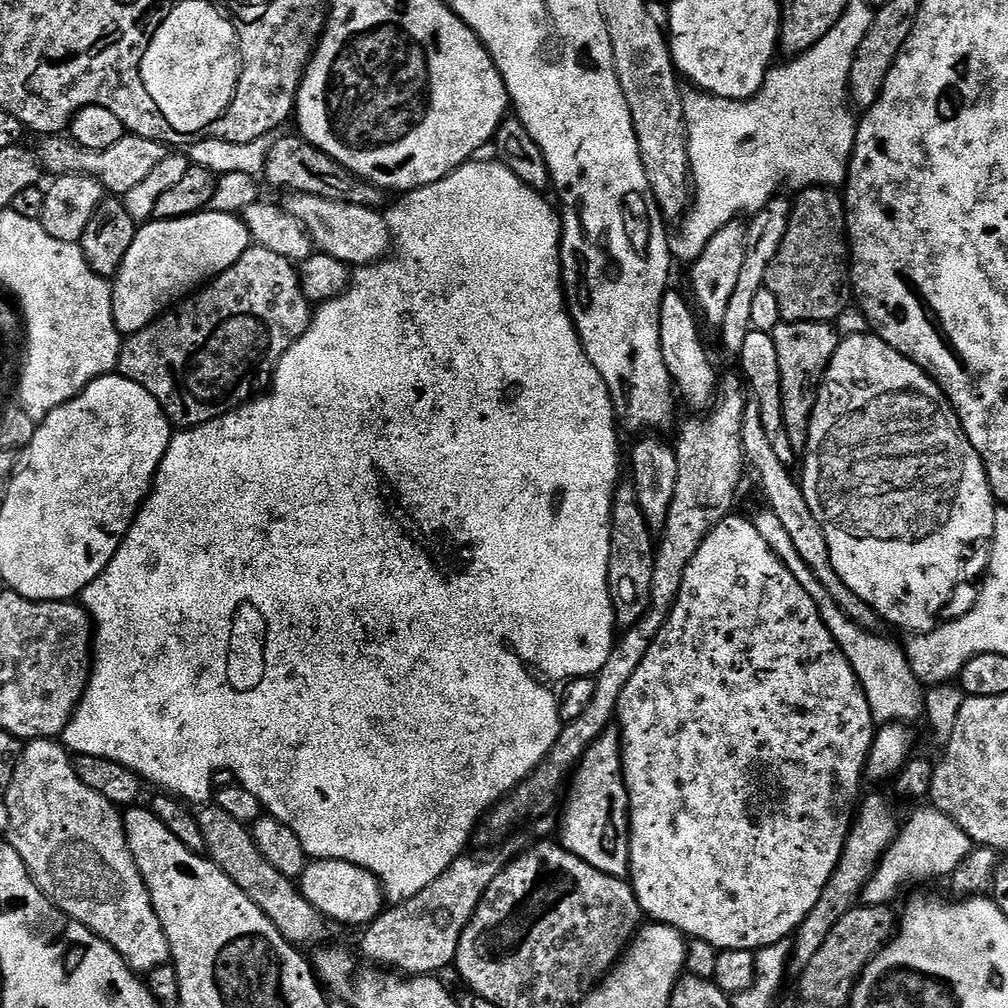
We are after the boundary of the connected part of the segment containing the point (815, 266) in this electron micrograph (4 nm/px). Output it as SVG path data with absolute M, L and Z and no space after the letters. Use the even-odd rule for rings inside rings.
M808 186L805 187L805 192L801 194L796 200L796 205L791 205L790 219L788 221L788 228L784 232L782 242L778 246L778 254L774 254L774 262L770 262L770 270L766 274L764 283L766 285L766 292L772 295L772 300L776 303L776 308L780 311L779 319L784 322L791 322L794 320L819 320L821 322L835 321L835 316L839 314L840 307L844 304L844 284L846 288L846 277L850 272L850 245L848 243L847 231L848 221L846 219L846 205L842 199L839 191L825 188L823 186Z

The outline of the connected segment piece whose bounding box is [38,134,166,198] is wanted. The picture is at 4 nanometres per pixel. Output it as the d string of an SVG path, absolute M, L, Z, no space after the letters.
M57 134L43 141L44 145L38 148L41 169L47 175L49 172L49 177L52 178L93 176L104 187L105 193L115 194L120 198L123 198L130 190L134 190L134 186L138 186L138 182L142 182L142 178L148 177L150 170L154 170L154 166L158 166L158 162L162 162L162 158L166 154L165 145L159 144L157 140L131 134L126 134L118 142L114 142L114 146L110 146L110 150L86 150L82 146L78 146L75 140L71 138L63 140L64 138L63 135Z

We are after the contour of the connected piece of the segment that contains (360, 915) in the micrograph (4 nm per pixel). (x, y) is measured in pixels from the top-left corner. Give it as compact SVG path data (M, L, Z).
M313 859L299 878L298 891L300 891L323 916L327 919L335 920L337 925L340 926L344 926L344 924L367 926L380 917L381 912L383 912L386 907L384 886L380 883L380 879L374 874L370 874L370 870L360 868L357 864L351 864L345 860Z

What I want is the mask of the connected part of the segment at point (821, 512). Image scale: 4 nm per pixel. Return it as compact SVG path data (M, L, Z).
M867 335L848 336L845 340L843 337L837 343L836 353L819 381L818 391L815 393L816 405L812 408L812 421L808 424L808 449L802 452L802 487L806 502L810 502L810 510L814 510L814 518L818 518L818 526L822 526L822 534L826 534L826 546L830 546L830 562L838 578L842 578L842 582L846 582L846 586L850 586L850 590L854 590L854 594L862 598L862 602L869 604L885 625L905 628L908 634L931 632L938 624L936 615L947 606L948 599L960 580L964 547L967 544L976 544L979 540L991 541L998 501L988 484L988 475L980 455L974 450L970 438L966 438L960 424L960 414L953 410L952 403L944 397L943 390L913 360L907 360L905 356L898 354L898 350L882 342L879 336Z

